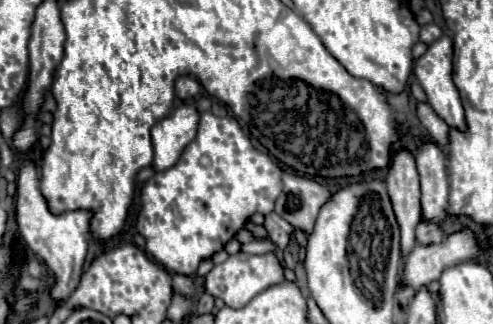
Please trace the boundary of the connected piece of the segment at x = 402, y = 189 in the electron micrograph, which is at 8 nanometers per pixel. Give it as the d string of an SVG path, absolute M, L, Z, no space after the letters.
M400 150L394 154L386 176L386 186L388 186L390 202L394 202L394 214L400 226L402 258L406 258L406 254L410 254L410 250L416 246L414 226L418 226L418 222L422 220L418 170L414 156L410 152Z

